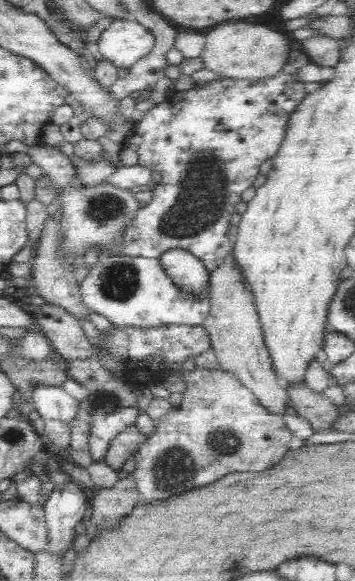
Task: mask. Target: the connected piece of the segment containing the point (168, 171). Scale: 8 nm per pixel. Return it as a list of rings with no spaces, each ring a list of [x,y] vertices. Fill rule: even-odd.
[[[292,49],[282,71],[268,79],[250,81],[219,77],[184,92],[168,90],[163,102],[149,109],[141,121],[135,122],[132,136],[126,139],[126,146],[138,153],[138,163],[160,173],[162,181],[152,185],[152,200],[136,211],[122,235],[100,251],[99,256],[124,254],[156,259],[172,249],[184,249],[200,259],[208,273],[216,270],[232,251],[228,242],[230,217],[236,213],[242,193],[261,181],[260,165],[276,155],[287,130],[288,118],[307,94],[305,83],[294,80],[293,74],[311,62],[300,49]]]

